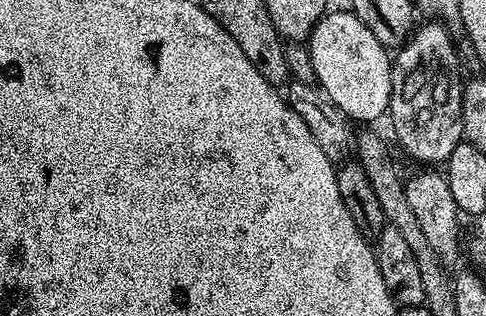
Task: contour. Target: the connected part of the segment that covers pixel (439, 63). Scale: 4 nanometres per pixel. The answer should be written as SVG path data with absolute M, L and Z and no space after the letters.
M427 21L416 26L405 46L394 52L391 65L391 105L389 120L395 130L399 147L419 165L446 164L449 153L464 142L463 137L463 85L464 76L459 76L459 55L455 52L456 41L443 23Z

